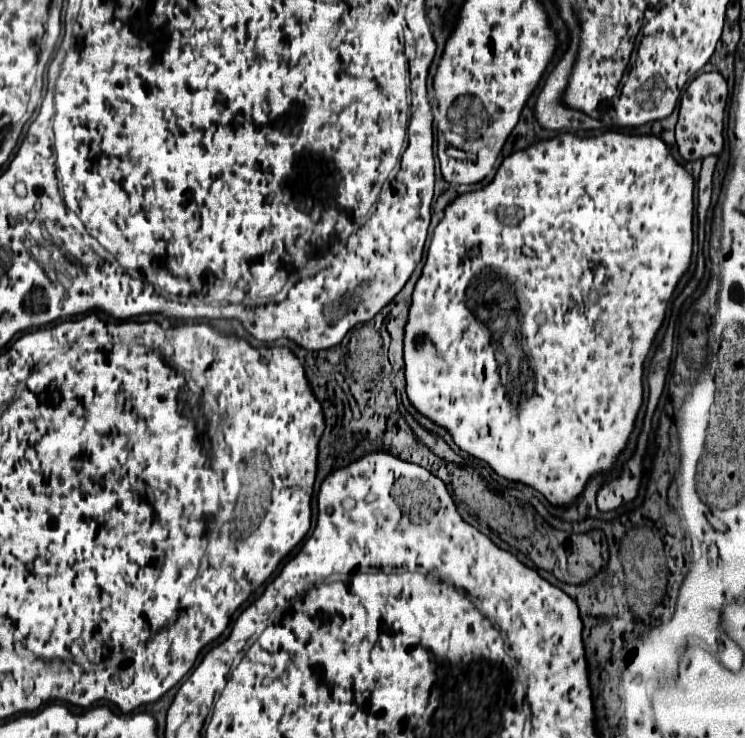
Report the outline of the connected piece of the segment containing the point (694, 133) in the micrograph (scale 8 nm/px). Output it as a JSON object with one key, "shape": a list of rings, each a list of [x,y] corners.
{"shape":[[[718,72],[700,74],[690,82],[680,100],[680,112],[676,124],[676,144],[684,160],[702,160],[706,156],[720,154],[724,146],[722,128],[724,128],[726,98],[728,98],[728,84]]]}

